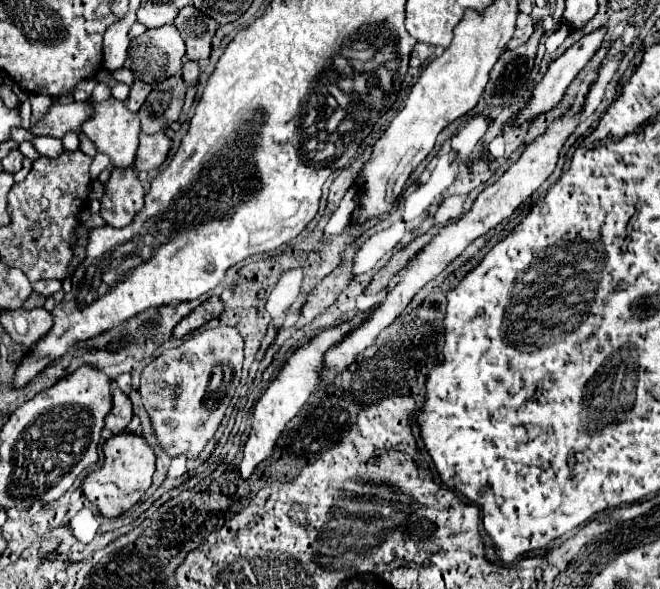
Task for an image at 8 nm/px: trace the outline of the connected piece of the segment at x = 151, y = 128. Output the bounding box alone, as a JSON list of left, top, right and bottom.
[139,75,187,135]

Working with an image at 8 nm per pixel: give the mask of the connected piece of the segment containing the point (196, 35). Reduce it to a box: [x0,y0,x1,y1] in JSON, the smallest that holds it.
[173,5,215,61]

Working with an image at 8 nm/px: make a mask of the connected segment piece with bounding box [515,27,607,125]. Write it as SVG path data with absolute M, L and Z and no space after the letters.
M601 27L601 29L597 29L597 31L593 31L593 33L585 35L585 37L581 37L581 41L577 41L577 43L575 43L573 47L569 47L559 59L555 59L555 61L549 65L549 69L547 69L545 77L541 79L541 83L535 87L531 103L527 105L527 109L521 111L521 115L519 115L519 119L515 121L515 125L523 125L523 123L527 123L529 119L535 119L537 115L541 115L541 113L553 109L553 107L563 99L563 95L565 95L567 87L571 85L571 81L579 75L579 71L591 61L591 57L593 57L593 55L597 53L597 49L603 45L605 35L607 35L607 27Z

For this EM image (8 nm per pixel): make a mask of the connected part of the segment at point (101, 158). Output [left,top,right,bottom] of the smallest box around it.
[91,153,109,181]

